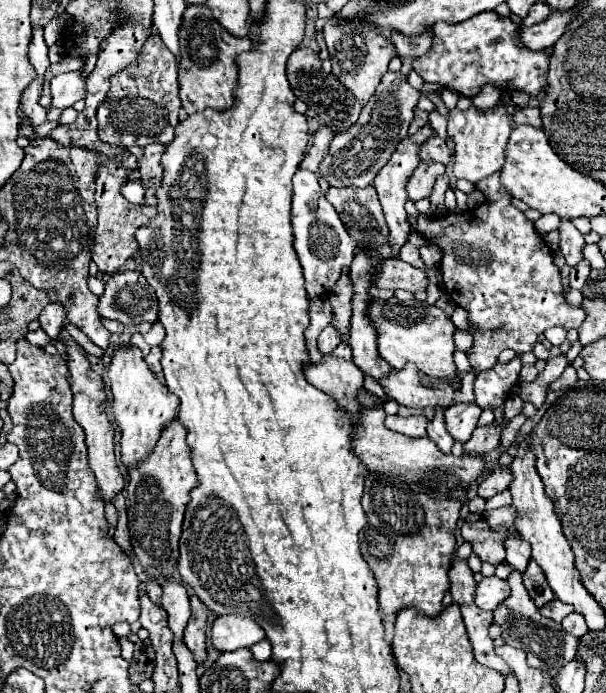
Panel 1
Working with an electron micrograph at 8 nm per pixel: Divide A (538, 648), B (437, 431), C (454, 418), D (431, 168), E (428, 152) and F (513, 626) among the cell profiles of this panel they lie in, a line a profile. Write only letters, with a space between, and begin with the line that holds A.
A F
B
C
D
E

